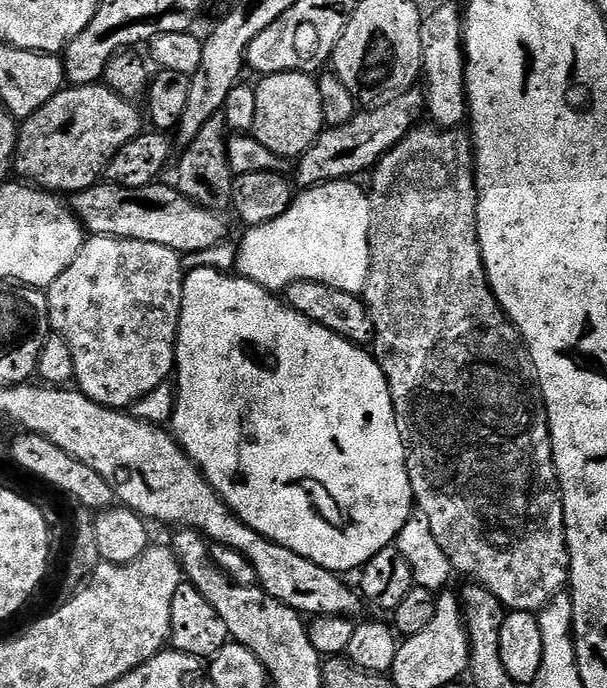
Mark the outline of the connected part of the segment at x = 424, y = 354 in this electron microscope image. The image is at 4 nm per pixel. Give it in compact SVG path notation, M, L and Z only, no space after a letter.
M417 126L411 132L408 132L406 138L402 138L402 142L398 142L398 146L394 146L381 160L377 160L376 167L370 173L372 189L369 187L366 192L368 201L370 202L370 230L368 231L370 270L366 278L366 286L362 293L362 299L365 306L368 307L368 313L376 331L374 337L374 355L376 361L380 364L380 368L386 374L386 382L390 386L390 394L392 395L392 405L396 411L398 430L402 434L404 448L408 452L408 477L410 478L415 507L418 509L419 515L424 516L426 522L430 522L430 530L434 530L434 538L438 538L438 546L442 546L442 554L446 554L446 558L452 563L453 569L459 575L461 572L462 575L468 576L464 578L482 585L490 594L494 594L494 598L498 598L504 603L505 609L513 612L530 612L536 614L539 613L540 609L546 607L554 597L561 595L568 584L568 547L566 546L566 534L564 533L564 503L560 497L560 483L556 477L556 467L552 461L552 445L548 434L548 417L544 414L541 397L538 395L537 389L530 379L530 361L524 341L521 340L520 333L517 332L513 324L508 321L508 315L500 309L500 304L496 301L496 295L493 294L492 288L488 284L488 275L484 272L484 263L480 257L480 243L476 237L476 173L474 171L474 153L472 151L472 142L469 133L464 130L441 131L435 126L424 127Z

